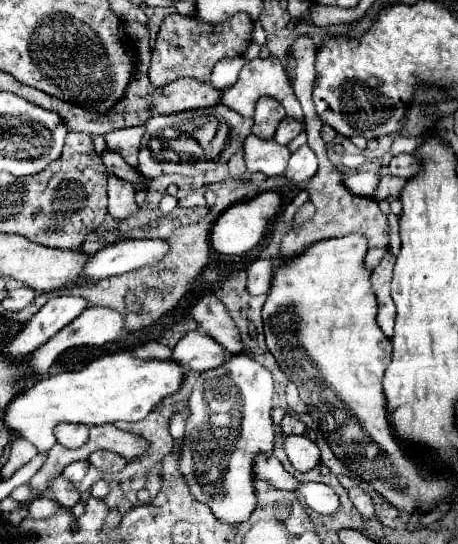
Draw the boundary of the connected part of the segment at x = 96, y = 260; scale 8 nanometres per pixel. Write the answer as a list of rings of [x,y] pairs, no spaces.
[[[126,239],[92,255],[84,267],[84,277],[88,281],[100,281],[146,265],[156,265],[168,251],[170,245],[160,239]]]

